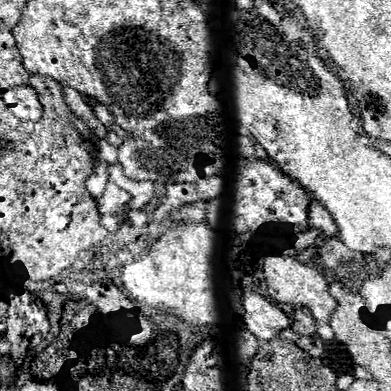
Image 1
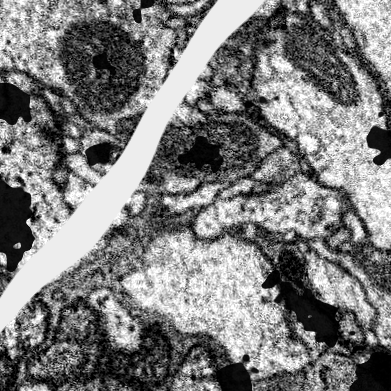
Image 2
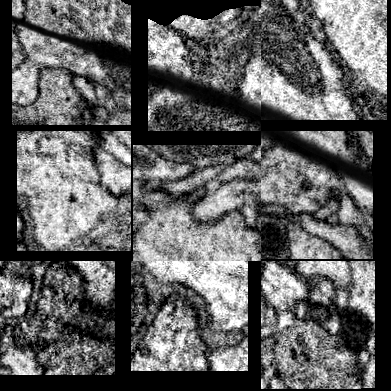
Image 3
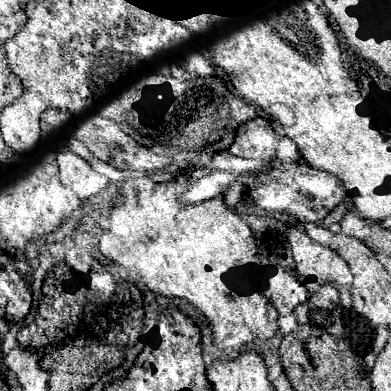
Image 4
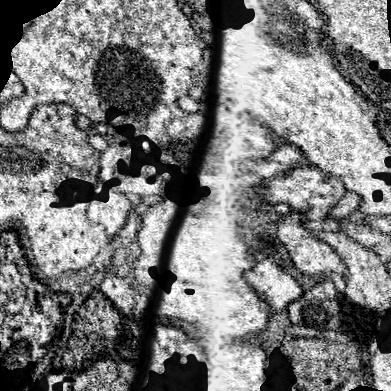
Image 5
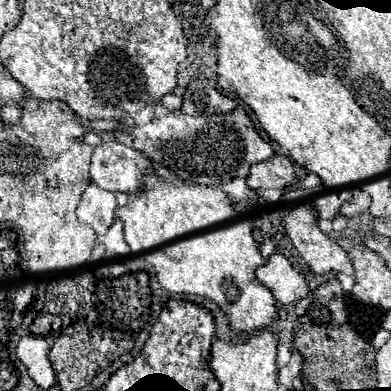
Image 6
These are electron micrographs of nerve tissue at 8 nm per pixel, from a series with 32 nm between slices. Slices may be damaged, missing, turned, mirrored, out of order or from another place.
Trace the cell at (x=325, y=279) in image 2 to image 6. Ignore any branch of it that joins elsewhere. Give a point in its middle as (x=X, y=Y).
(x=319, y=252)

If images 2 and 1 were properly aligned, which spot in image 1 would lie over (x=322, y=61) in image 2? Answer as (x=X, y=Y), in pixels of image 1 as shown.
(x=269, y=50)

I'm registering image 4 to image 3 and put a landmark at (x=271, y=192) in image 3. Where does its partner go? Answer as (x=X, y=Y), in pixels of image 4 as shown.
(x=273, y=200)

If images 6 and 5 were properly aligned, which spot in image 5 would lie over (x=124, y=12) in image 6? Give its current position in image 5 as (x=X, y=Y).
(x=133, y=16)

